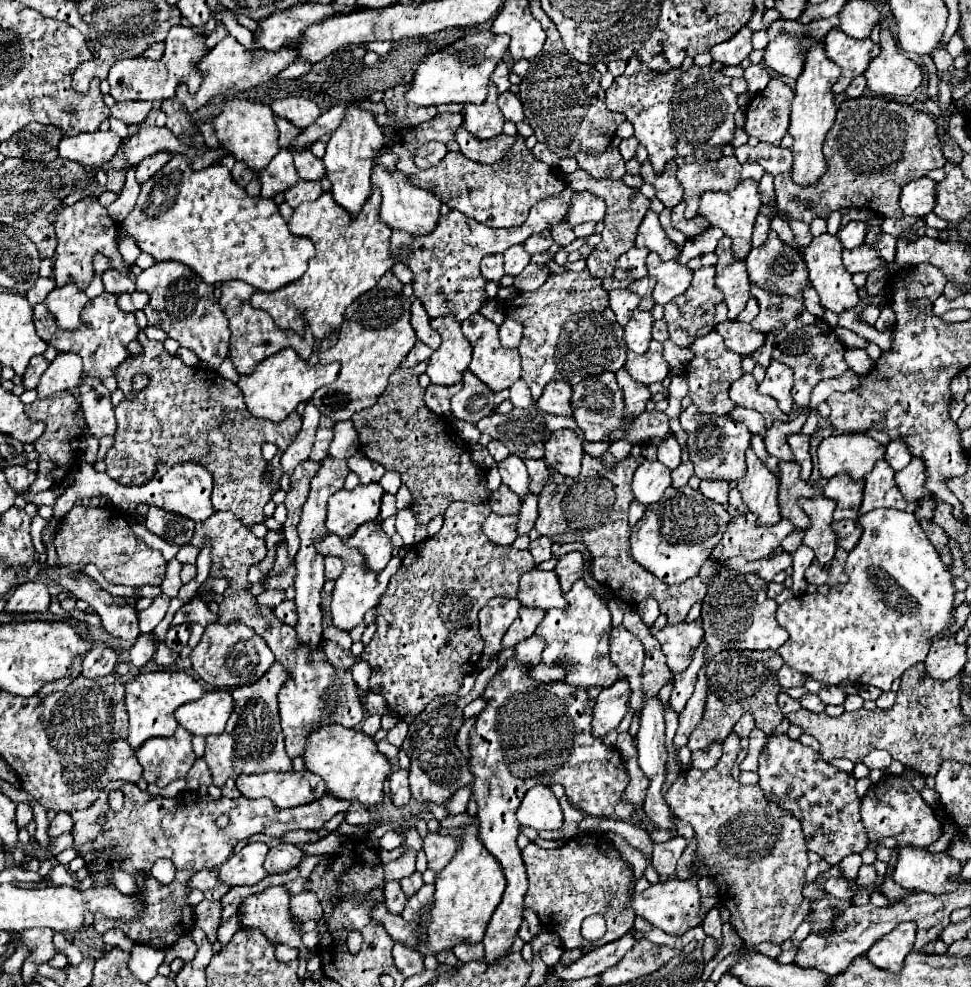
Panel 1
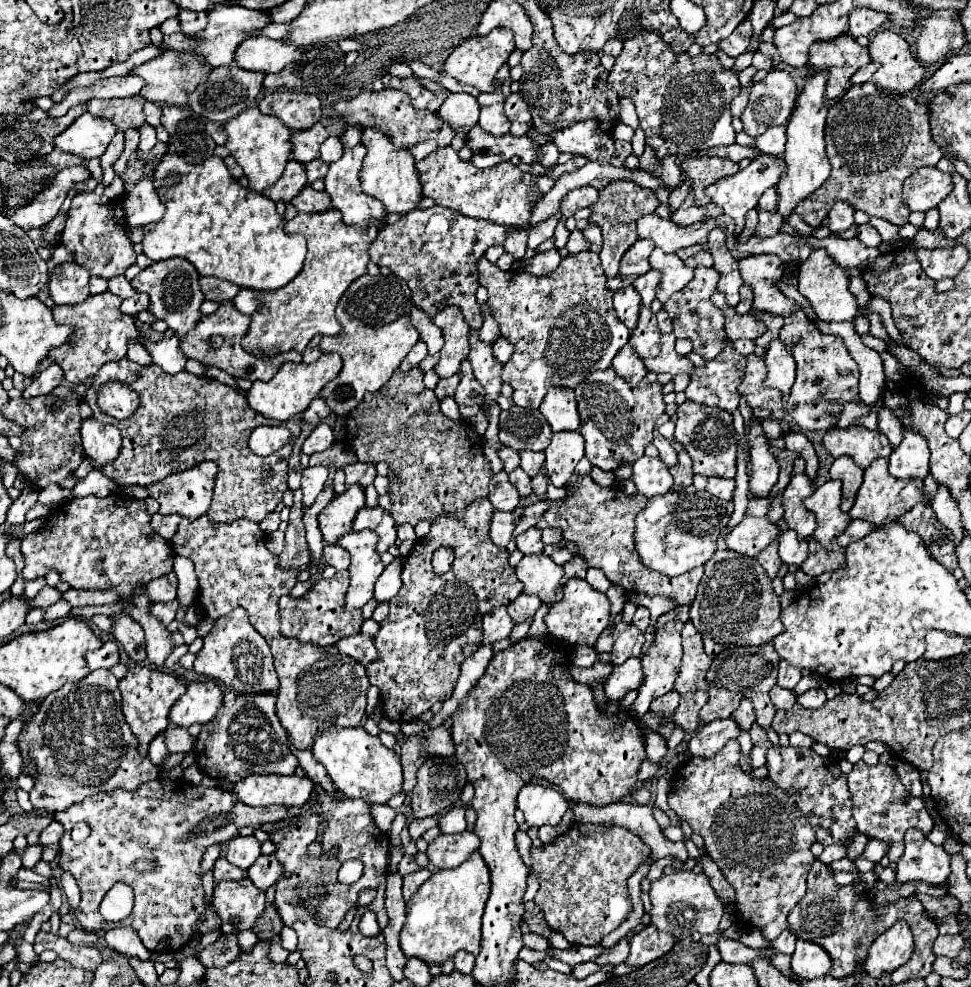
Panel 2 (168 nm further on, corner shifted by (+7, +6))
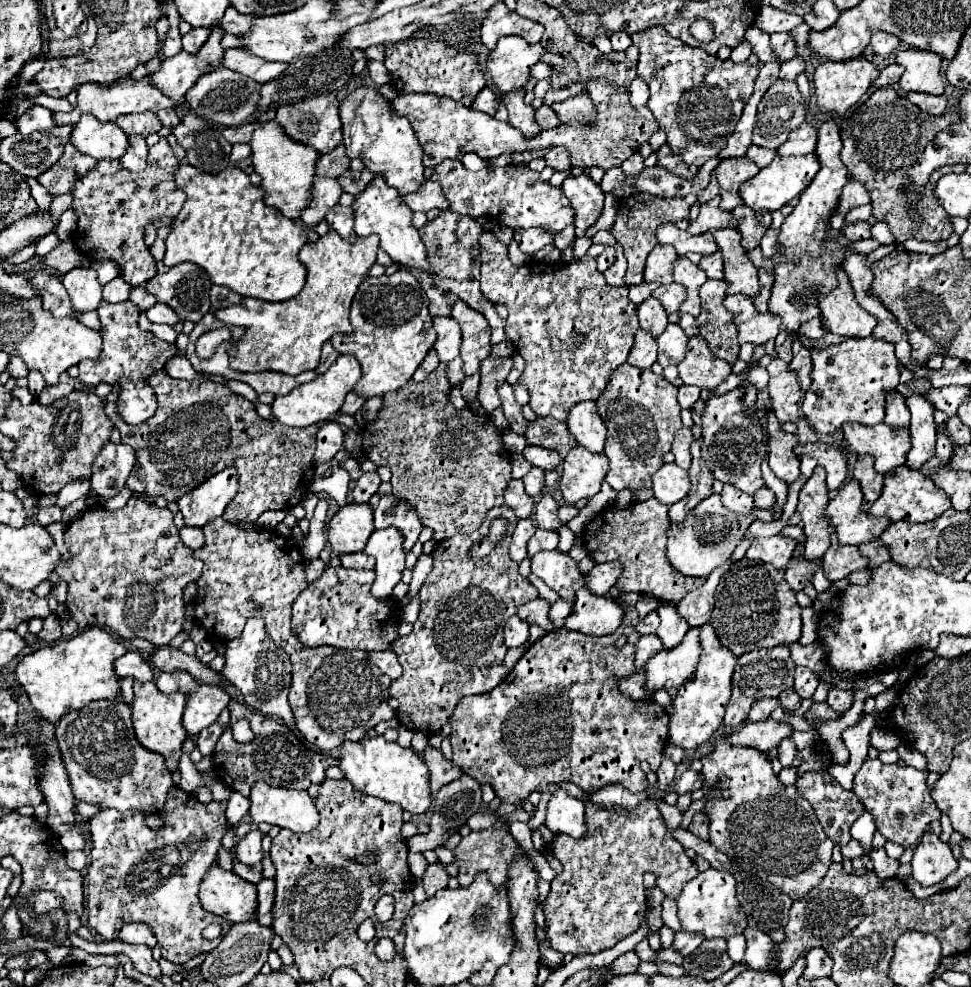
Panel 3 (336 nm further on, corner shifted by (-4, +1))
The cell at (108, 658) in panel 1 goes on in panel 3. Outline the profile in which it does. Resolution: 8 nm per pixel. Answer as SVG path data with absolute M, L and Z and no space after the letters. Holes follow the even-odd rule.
M127 650L125 656L117 658L115 660L115 674L119 678L125 678L125 676L133 676L135 680L141 680L141 682L147 682L147 680L153 680L153 668L149 666L149 662L135 650Z

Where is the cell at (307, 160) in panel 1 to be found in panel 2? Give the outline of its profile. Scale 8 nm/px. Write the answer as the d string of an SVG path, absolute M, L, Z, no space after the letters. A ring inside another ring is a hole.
M322 159L312 161L310 165L306 165L306 171L308 171L308 179L310 179L310 183L316 181L316 179L324 179L326 173L328 173L328 163L324 163Z

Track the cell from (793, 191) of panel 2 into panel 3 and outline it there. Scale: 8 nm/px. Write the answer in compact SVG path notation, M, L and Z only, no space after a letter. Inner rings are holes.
M827 120L817 128L817 146L813 152L821 168L811 180L811 186L807 186L807 190L799 196L799 204L785 218L779 234L783 254L775 258L775 284L769 298L769 312L781 316L781 330L775 338L775 346L781 346L789 334L799 330L801 324L821 314L817 308L817 292L831 292L837 286L835 268L845 258L845 250L825 234L829 214L837 210L841 188L847 182L847 168L839 160L841 138L835 120Z

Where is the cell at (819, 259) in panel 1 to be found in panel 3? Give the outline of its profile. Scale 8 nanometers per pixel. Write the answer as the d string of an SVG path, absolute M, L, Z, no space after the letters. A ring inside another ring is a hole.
M837 266L837 280L839 286L831 294L819 294L819 308L825 328L839 336L871 336L877 320L855 302L853 288L841 266Z

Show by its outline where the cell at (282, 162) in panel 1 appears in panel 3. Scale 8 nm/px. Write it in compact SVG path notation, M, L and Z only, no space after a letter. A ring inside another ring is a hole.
M315 176L315 186L311 186L311 192L313 192L311 202L309 206L303 208L303 216L301 216L301 222L307 226L315 226L317 222L321 222L327 210L339 202L343 190L339 188L335 178Z

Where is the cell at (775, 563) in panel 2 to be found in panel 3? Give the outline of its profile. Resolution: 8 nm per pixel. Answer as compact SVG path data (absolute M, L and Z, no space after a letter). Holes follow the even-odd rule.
M791 558L789 566L785 568L785 578L791 590L803 590L805 584L809 582L809 576L817 570L815 562L809 562L805 558Z

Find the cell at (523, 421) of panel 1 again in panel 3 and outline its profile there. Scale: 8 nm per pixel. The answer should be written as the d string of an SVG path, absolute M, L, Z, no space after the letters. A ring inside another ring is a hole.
M537 416L533 422L527 422L525 438L529 446L541 446L549 448L561 454L561 458L567 456L567 452L577 446L577 440L567 432L567 426L555 418L541 418Z

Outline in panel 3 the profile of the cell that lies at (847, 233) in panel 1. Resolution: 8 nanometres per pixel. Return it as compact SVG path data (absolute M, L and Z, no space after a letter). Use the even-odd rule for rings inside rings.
M849 180L843 186L843 194L841 194L837 212L845 216L849 210L853 210L857 206L865 206L865 204L869 204L869 192L863 188L863 184L859 184L855 180Z

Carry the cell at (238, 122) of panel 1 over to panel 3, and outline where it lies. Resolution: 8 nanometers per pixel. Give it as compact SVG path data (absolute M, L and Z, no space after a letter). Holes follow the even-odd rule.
M275 120L267 122L253 122L255 132L251 138L251 160L255 166L255 172L261 176L261 188L265 192L265 202L269 206L275 206L281 214L285 214L291 220L299 220L299 214L303 206L307 206L311 198L311 184L315 176L315 160L317 150L303 146L301 142L295 142L291 136L285 134L285 130Z

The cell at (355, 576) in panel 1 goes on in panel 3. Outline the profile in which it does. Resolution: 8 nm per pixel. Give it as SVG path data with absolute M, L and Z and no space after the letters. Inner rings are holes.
M397 528L375 530L365 546L365 554L375 558L375 580L371 586L373 598L389 598L395 584L401 580L401 570L405 568L403 536Z

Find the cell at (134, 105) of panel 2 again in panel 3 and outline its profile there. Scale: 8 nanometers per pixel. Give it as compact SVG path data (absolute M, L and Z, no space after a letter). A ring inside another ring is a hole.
M151 112L119 116L119 118L115 118L115 124L119 124L121 130L123 130L127 136L131 136L131 134L149 136L149 134L153 134L153 132L159 132L159 128L161 128L161 122L159 122L157 116L151 114Z

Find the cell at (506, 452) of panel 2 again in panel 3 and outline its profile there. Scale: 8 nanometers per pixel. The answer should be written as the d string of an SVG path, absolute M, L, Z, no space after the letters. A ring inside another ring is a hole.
M531 466L531 470L523 476L523 484L529 496L539 498L541 492L545 490L545 472L539 470L539 466Z

